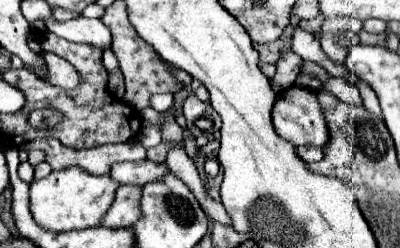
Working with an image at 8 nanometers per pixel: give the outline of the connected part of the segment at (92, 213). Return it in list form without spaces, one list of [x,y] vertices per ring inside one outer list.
[[[66,168],[50,172],[42,180],[30,182],[30,214],[34,222],[50,232],[70,232],[80,228],[92,228],[100,222],[118,184],[108,176],[92,176],[80,168]]]

